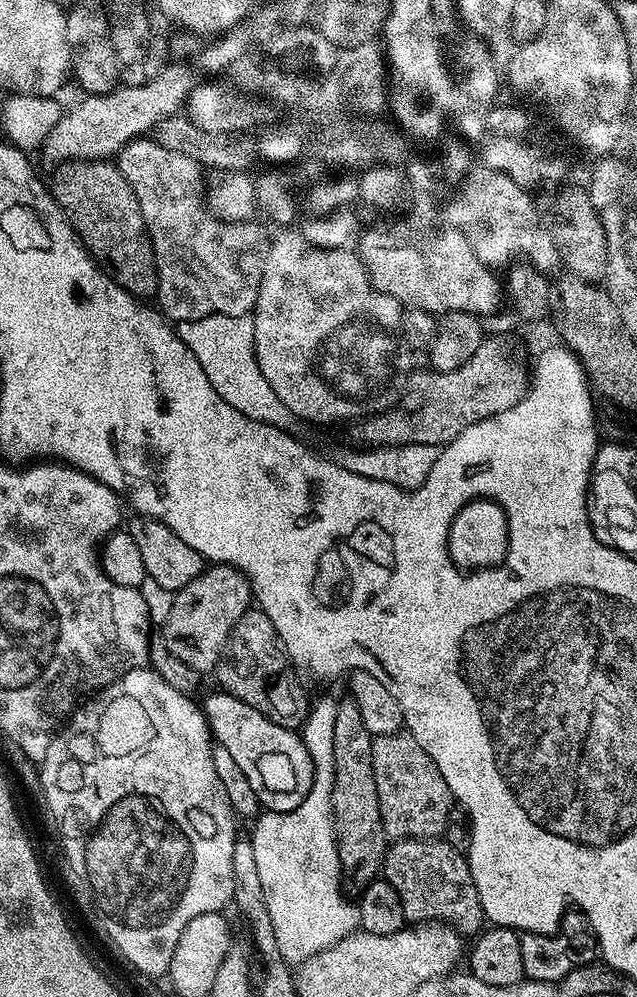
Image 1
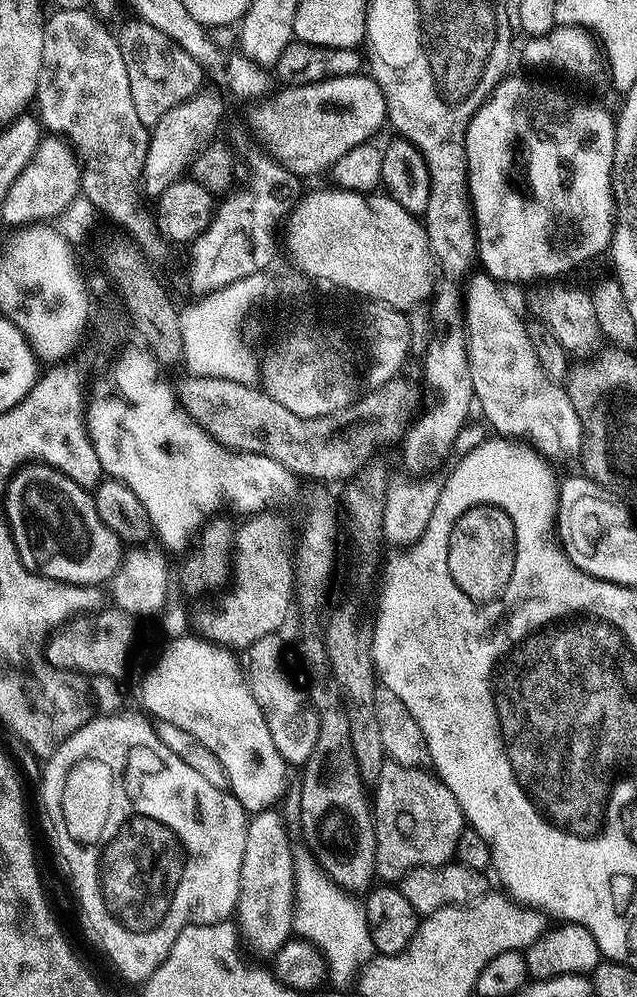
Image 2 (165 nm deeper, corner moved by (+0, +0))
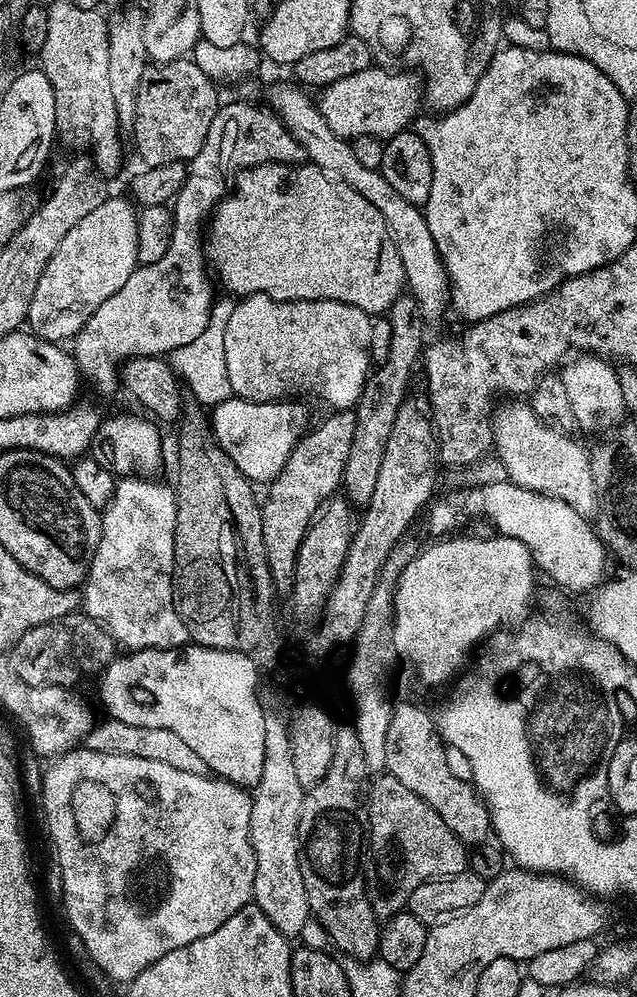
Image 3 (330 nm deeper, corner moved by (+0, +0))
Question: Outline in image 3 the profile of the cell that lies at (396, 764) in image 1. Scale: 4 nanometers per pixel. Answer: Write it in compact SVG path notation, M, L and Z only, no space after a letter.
M380 775L366 792L370 860L372 856L372 872L370 868L366 883L374 914L387 918L407 909L410 894L422 882L468 871L469 849L414 790L402 786L398 778Z

